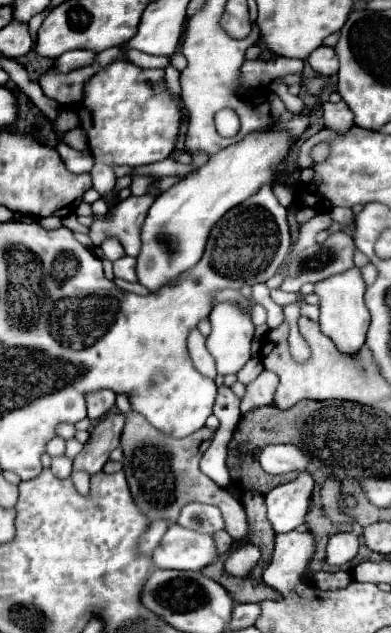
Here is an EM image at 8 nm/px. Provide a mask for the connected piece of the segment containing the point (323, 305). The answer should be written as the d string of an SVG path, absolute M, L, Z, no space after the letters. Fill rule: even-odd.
M356 267L316 283L316 295L320 297L320 329L334 341L336 349L348 357L356 357L366 343L370 313L364 305L364 291L366 285Z

